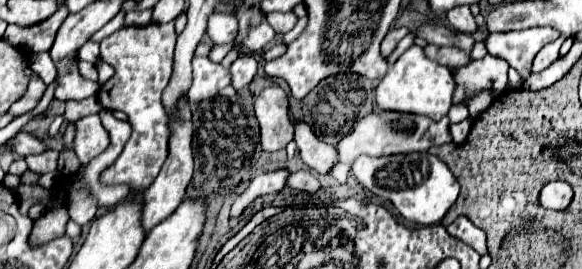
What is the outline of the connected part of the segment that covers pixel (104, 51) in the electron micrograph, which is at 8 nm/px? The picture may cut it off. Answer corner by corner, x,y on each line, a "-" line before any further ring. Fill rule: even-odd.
174,21
164,25
150,23
148,27
122,27
100,43
100,59
116,69
116,75
98,91
100,103
104,109
122,109
132,125
132,135
122,155
112,167
102,173
102,181
108,185
128,183
132,187
132,195
142,193
150,187
168,155
170,129
166,125
168,115
162,107
160,97
166,89
166,83
170,81
174,43

